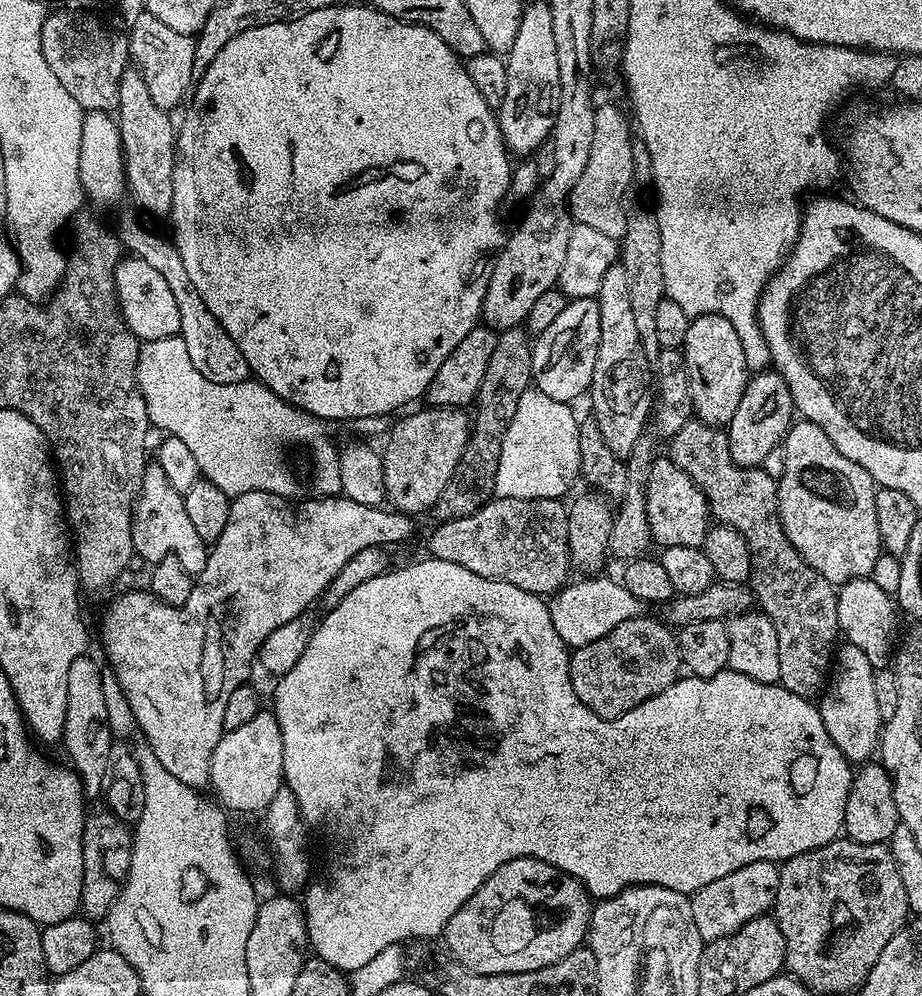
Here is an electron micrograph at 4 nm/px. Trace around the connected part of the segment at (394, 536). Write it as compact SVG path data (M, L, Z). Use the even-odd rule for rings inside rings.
M247 492L235 497L230 518L226 518L226 530L214 541L199 582L193 583L184 607L163 604L148 590L124 592L109 602L100 620L100 640L129 703L131 719L136 728L144 731L152 747L150 755L190 788L209 787L212 751L225 733L222 713L226 710L226 698L234 694L237 684L249 683L248 675L262 642L278 626L286 626L286 622L305 615L342 566L356 554L367 553L368 548L379 544L400 544L412 536L414 520L405 512L383 512L383 507L359 505L343 494L315 499L291 504L291 499L269 492Z

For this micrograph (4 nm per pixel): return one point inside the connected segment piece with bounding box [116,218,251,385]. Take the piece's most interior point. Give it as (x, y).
(215, 356)

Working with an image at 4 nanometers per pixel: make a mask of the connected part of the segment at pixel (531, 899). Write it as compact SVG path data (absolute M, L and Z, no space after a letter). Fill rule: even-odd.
M514 858L498 866L450 918L442 933L443 947L466 970L478 974L542 970L585 943L593 907L593 897L578 878L538 858Z

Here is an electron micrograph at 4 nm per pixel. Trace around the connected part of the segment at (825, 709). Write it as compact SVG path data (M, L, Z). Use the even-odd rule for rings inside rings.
M844 642L837 647L830 679L826 691L819 697L818 707L826 734L830 734L834 746L842 750L849 764L859 766L873 759L880 742L882 721L874 699L874 669L858 646Z

